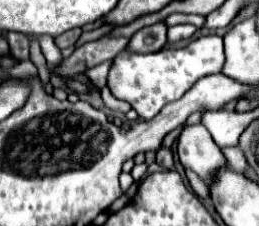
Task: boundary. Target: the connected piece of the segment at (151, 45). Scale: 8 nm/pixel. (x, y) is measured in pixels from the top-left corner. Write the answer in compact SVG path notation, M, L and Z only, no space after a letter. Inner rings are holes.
M157 22L153 26L145 26L139 32L135 32L125 50L138 53L157 52L165 46L165 42L167 42L167 24Z

